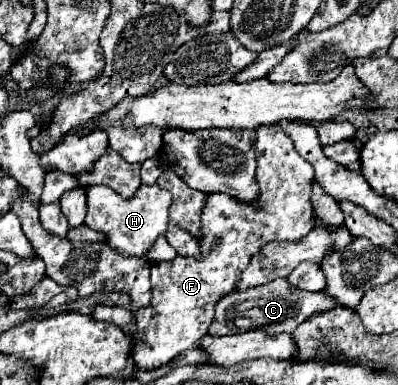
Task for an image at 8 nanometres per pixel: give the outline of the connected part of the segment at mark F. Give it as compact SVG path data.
M275 125L257 129L255 155L255 179L259 185L257 199L253 203L243 203L225 193L209 193L201 211L201 255L177 255L173 261L151 265L151 305L135 315L139 339L133 347L133 359L139 369L167 365L175 355L207 335L217 301L237 289L241 273L263 245L275 239L295 241L313 229L315 219L309 201L313 167L295 151L289 137Z

